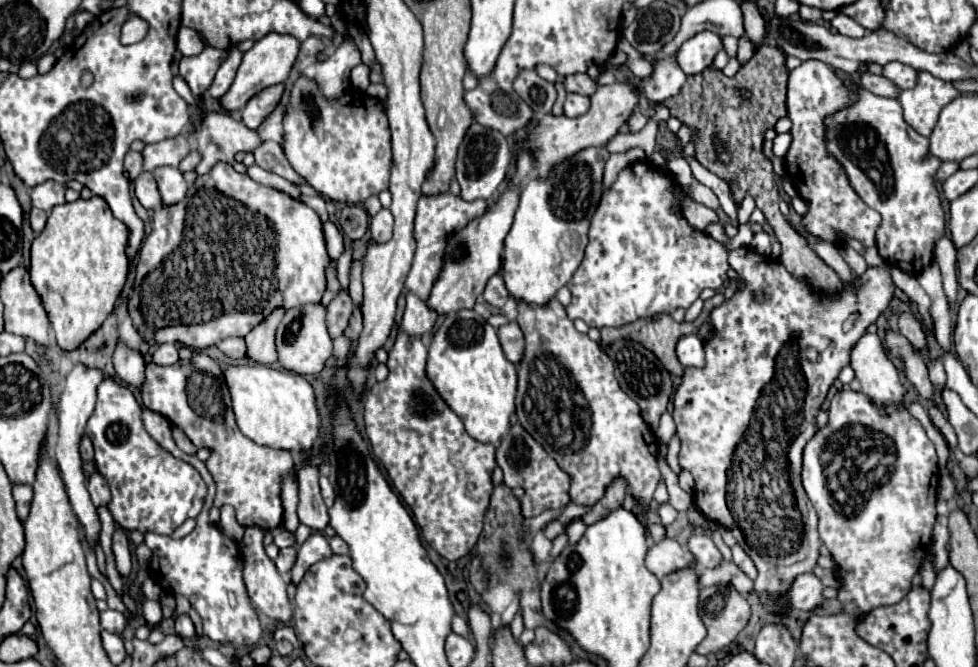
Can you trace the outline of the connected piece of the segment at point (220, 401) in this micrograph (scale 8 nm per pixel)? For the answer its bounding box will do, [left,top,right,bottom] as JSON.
[140,353,294,529]

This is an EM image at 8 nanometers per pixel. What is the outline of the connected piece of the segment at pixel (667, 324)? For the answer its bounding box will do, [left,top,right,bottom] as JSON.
[600,293,724,377]

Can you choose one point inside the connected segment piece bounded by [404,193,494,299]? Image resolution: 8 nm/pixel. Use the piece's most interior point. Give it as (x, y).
(438, 216)

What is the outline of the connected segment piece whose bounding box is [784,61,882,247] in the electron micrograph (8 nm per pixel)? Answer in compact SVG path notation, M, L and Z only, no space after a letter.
M804 61L800 67L796 67L794 71L790 71L790 79L788 79L788 97L786 97L786 107L788 107L788 119L792 121L792 145L784 157L786 161L786 173L792 181L796 183L804 183L806 187L796 187L798 195L808 203L808 213L802 215L802 225L804 229L816 237L818 241L828 241L828 243L838 243L838 233L848 235L852 239L858 239L860 243L864 243L866 247L876 245L876 229L880 225L880 215L870 209L854 191L854 187L848 181L848 175L844 171L844 167L828 155L826 149L826 125L824 119L828 115L838 113L840 109L852 105L852 93L850 89L844 85L844 81L834 73L832 67L828 67L822 61Z

